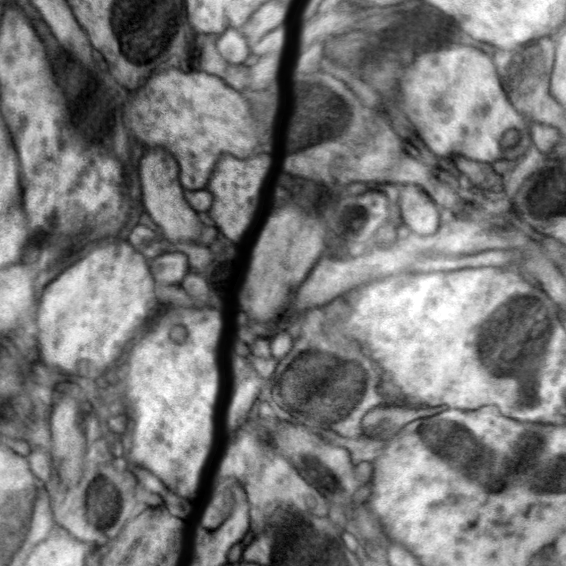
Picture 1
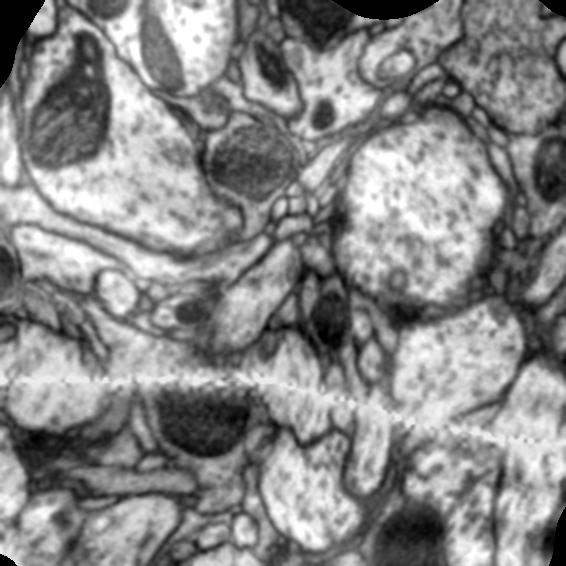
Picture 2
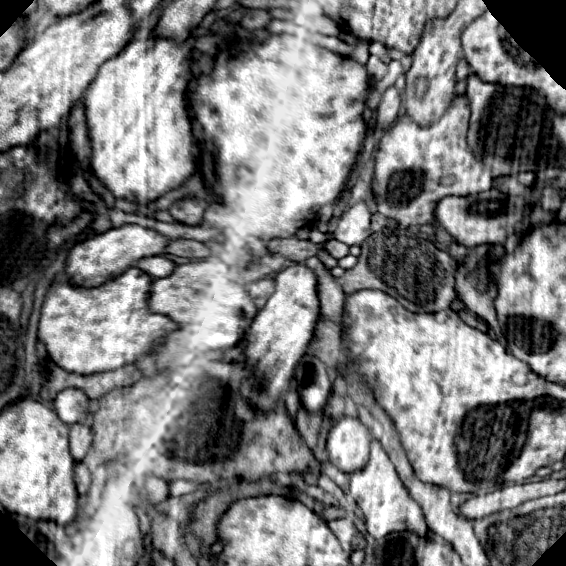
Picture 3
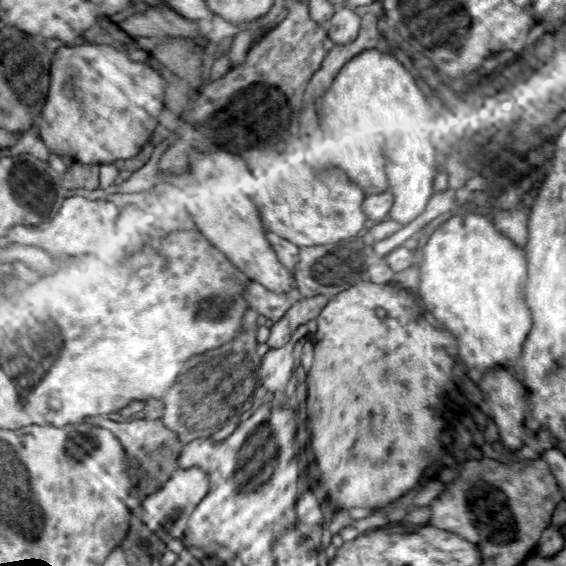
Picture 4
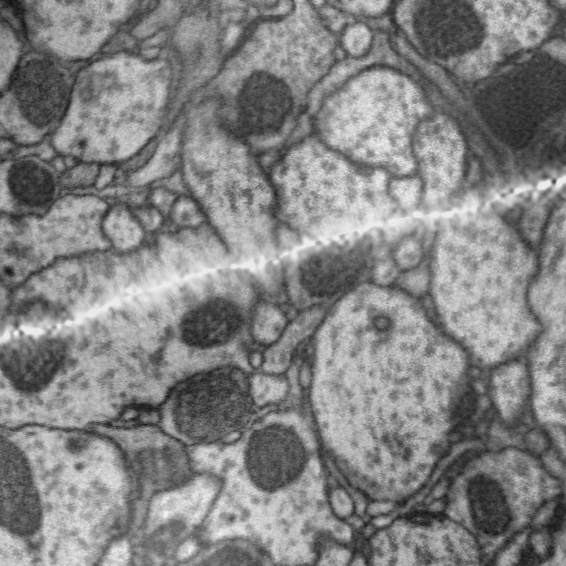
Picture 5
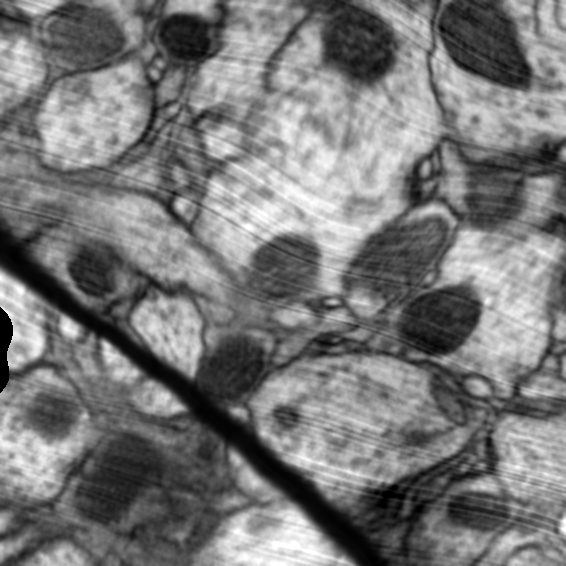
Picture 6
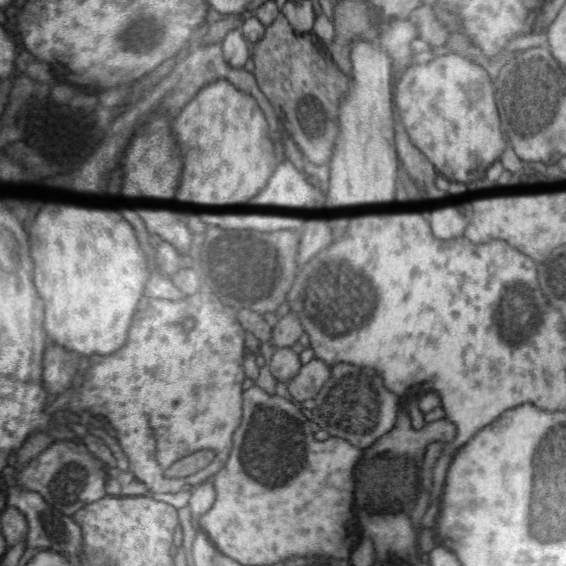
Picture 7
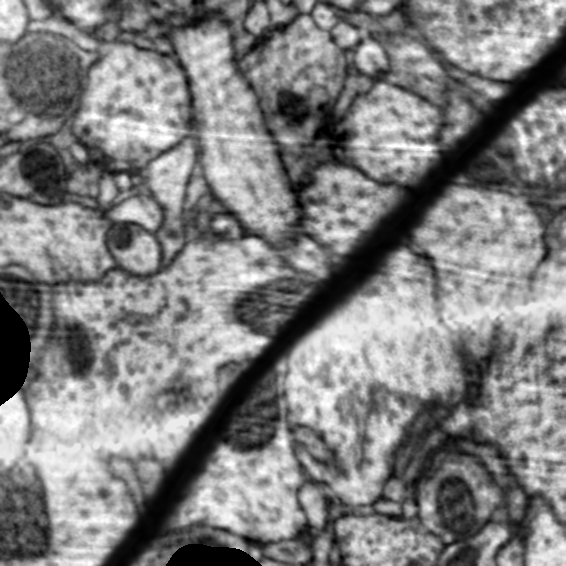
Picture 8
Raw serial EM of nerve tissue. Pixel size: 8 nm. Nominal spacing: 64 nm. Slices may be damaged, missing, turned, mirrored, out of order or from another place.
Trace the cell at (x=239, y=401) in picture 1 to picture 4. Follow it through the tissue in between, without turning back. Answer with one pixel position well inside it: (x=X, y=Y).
(x=276, y=368)

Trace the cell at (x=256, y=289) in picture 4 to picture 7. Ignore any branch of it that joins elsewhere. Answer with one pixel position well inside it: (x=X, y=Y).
(x=288, y=332)

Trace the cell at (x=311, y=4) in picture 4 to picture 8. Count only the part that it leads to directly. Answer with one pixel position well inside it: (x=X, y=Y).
(x=344, y=35)

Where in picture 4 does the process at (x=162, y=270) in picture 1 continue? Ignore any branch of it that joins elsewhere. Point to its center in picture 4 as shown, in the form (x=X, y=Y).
(x=399, y=260)

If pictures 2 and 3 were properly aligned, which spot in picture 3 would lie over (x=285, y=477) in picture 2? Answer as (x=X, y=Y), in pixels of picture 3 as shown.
(x=112, y=338)

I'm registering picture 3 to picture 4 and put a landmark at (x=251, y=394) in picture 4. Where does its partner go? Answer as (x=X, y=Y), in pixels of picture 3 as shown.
(x=384, y=236)

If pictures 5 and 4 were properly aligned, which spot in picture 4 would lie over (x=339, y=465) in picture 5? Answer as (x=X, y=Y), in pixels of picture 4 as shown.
(x=313, y=470)

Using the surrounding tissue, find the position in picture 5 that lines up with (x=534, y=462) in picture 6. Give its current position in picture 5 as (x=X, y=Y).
(x=432, y=561)

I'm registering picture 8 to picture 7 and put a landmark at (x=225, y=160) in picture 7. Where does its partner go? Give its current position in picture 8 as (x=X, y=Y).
(x=402, y=149)

